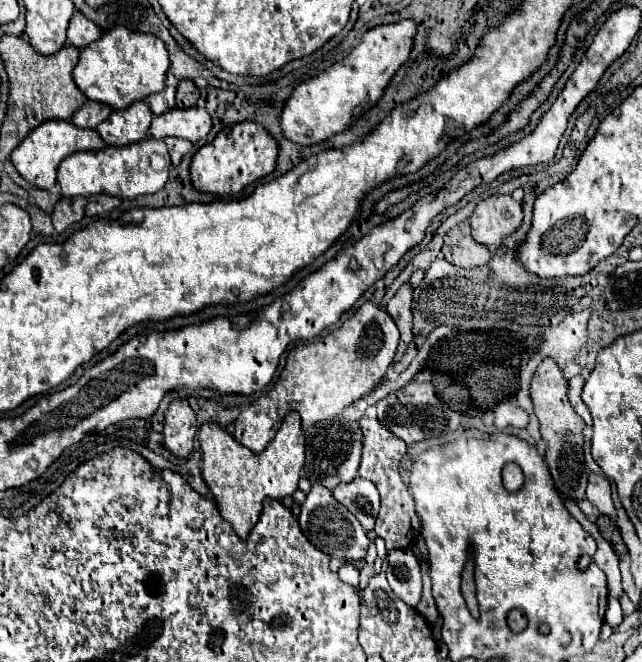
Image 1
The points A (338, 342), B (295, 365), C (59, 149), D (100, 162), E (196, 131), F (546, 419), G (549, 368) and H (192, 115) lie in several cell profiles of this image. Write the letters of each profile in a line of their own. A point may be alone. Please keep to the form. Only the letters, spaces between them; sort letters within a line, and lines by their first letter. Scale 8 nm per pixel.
A B
C
D
E H
F G

